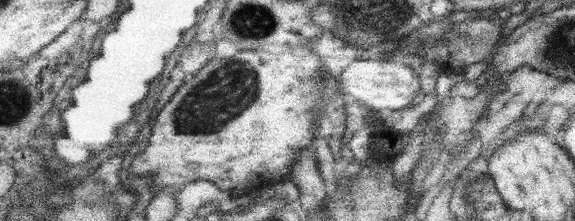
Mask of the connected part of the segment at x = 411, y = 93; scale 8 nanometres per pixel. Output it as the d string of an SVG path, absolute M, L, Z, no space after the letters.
M400 58L384 61L354 61L350 67L344 69L340 75L340 85L346 95L354 95L358 101L362 101L372 109L404 109L408 107L418 91L420 91L420 79L418 70L404 65Z

